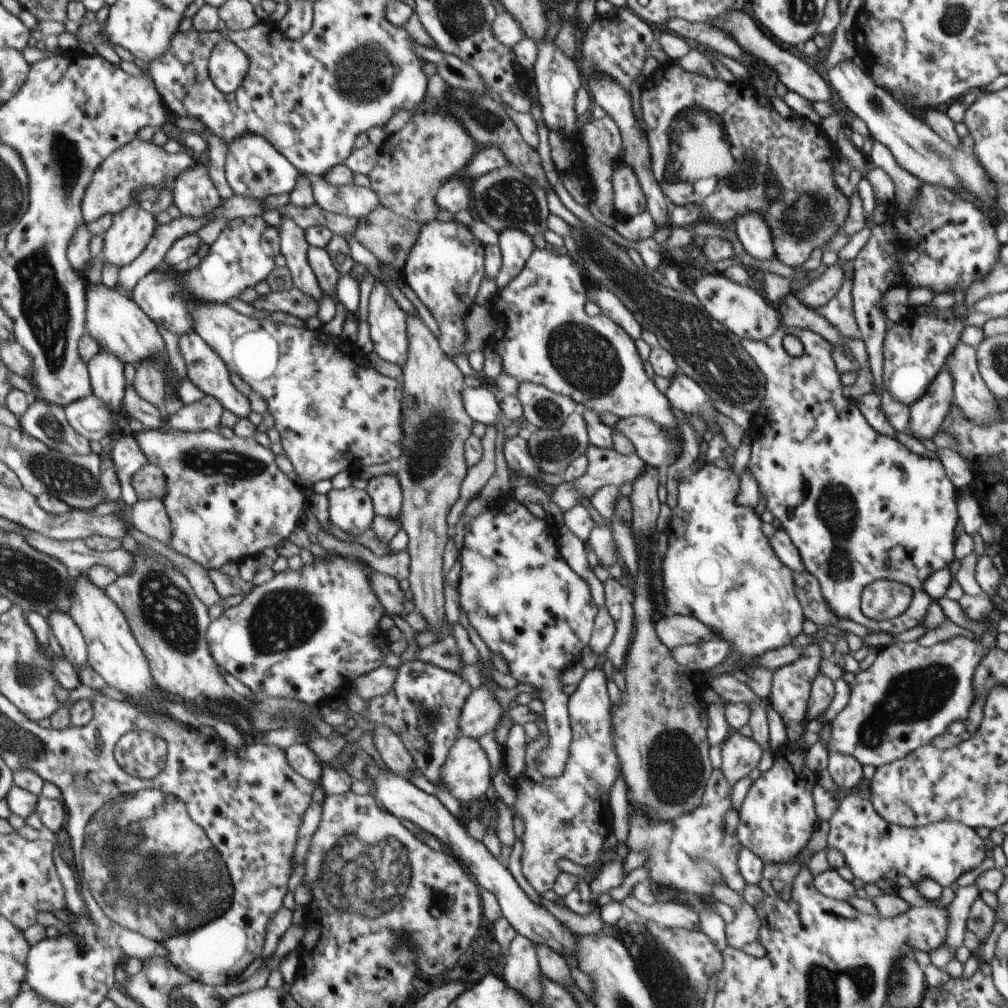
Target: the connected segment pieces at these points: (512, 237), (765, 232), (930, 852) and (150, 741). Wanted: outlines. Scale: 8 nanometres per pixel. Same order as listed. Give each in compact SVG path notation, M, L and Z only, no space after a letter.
M508 228L499 233L497 244L502 254L502 268L496 277L497 290L502 290L508 282L512 282L519 272L524 270L526 261L536 250L532 236L516 228Z
M746 212L738 220L735 220L738 238L746 251L756 260L772 260L775 248L768 224L764 218L758 216L758 212Z
M862 780L850 794L840 799L840 804L836 807L836 812L829 820L830 831L828 832L827 846L834 850L840 850L847 860L850 872L864 884L876 884L878 880L888 880L897 888L911 887L917 885L921 880L932 879L940 886L952 887L954 880L958 880L964 872L976 868L986 859L986 846L982 838L974 832L972 827L958 821L942 821L920 826L920 828L908 828L889 823L875 809L870 798L870 782Z
M143 728L126 734L116 749L116 758L132 776L154 780L170 760L170 744L156 732Z

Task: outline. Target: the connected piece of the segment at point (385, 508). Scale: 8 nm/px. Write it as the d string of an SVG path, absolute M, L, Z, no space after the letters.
M395 472L374 476L368 481L365 490L375 502L375 514L384 518L399 518L402 508L402 488Z

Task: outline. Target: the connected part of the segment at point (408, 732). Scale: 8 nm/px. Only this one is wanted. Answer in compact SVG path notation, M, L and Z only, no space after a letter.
M419 659L403 662L396 669L396 682L388 694L366 701L366 718L395 732L412 756L416 767L436 786L442 784L440 774L450 748L460 737L458 722L462 706L472 692L472 686L455 672Z

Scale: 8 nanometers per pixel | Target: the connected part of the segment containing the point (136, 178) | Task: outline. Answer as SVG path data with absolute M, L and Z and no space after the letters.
M136 137L134 141L120 148L107 161L104 161L100 170L96 172L94 181L89 186L87 196L83 202L85 219L88 223L95 222L106 216L106 214L117 215L122 210L130 208L135 202L132 196L148 184L156 186L160 191L171 190L174 192L176 178L182 172L194 168L196 164L197 161L194 160L194 156L190 156L184 150L170 154L170 152L164 150L163 146Z

